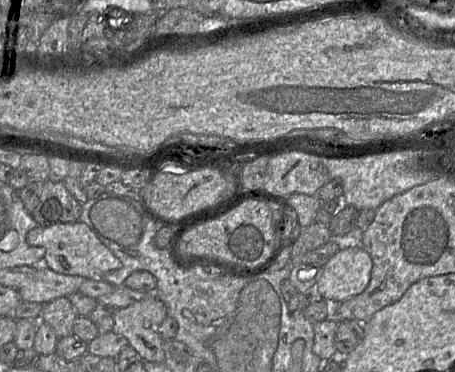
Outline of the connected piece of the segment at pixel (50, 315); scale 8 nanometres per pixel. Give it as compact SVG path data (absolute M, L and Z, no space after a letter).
M59 297L43 305L40 321L49 324L58 338L62 338L73 334L73 324L77 317L69 299Z

